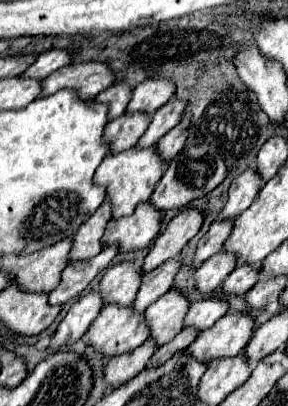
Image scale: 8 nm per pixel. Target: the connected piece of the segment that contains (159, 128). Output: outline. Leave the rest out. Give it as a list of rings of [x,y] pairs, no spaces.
[[[169,100],[165,106],[161,106],[155,114],[153,114],[153,120],[147,128],[147,132],[139,138],[137,142],[137,148],[147,148],[147,146],[155,146],[157,140],[161,136],[165,136],[171,128],[175,128],[181,120],[181,114],[183,114],[183,100]]]

